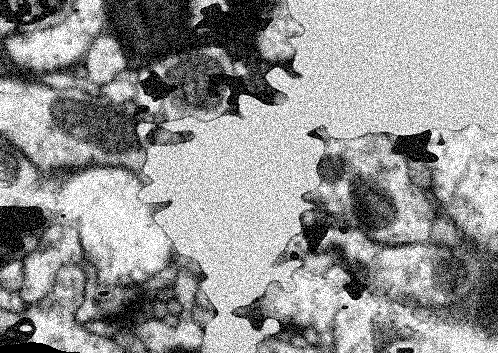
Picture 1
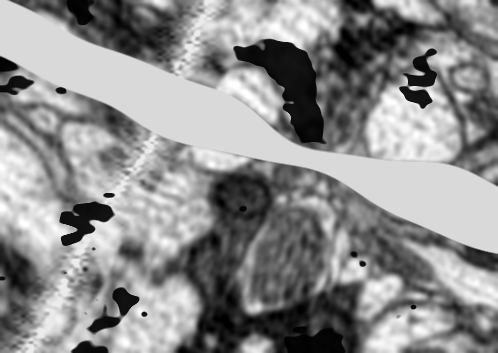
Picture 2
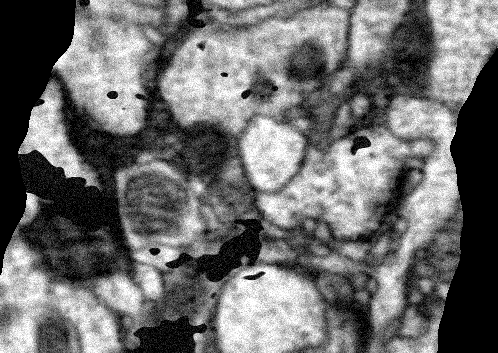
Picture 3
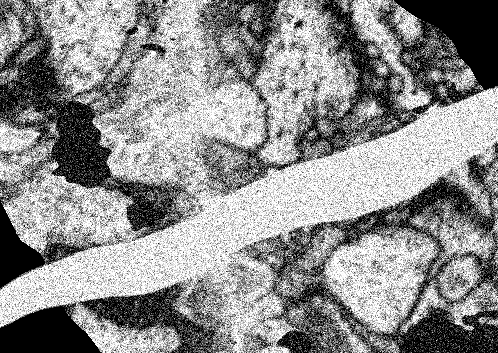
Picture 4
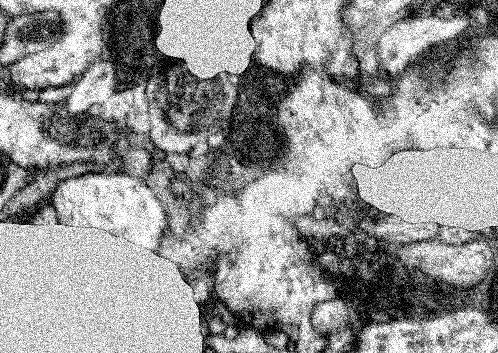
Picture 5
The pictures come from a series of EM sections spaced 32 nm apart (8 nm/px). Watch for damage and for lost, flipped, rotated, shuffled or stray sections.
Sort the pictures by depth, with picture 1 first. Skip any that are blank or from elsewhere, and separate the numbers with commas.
1, 3, 4, 5, 2

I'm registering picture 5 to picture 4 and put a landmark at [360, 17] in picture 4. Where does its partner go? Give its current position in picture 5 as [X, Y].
[258, 345]

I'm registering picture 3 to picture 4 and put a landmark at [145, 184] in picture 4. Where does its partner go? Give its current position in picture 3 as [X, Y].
[168, 107]

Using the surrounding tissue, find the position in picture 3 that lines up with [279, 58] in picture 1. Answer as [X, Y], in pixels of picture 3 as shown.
[142, 115]

